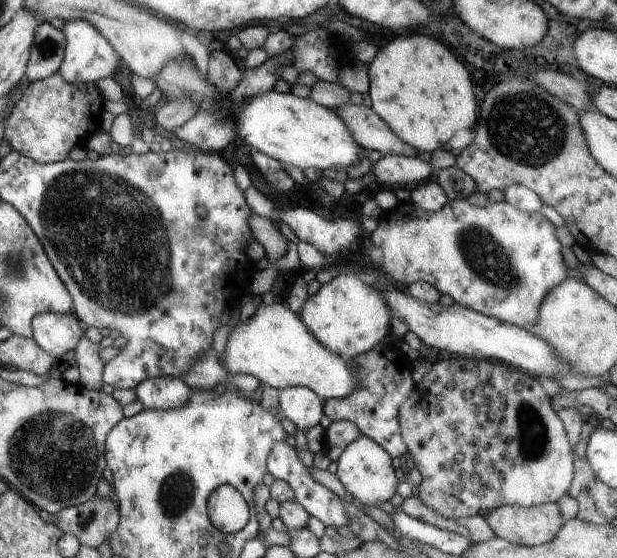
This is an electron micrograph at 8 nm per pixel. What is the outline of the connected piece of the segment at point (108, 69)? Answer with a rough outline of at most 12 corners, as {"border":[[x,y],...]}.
{"border":[[66,21],[66,83],[114,77],[125,65],[88,21]]}

